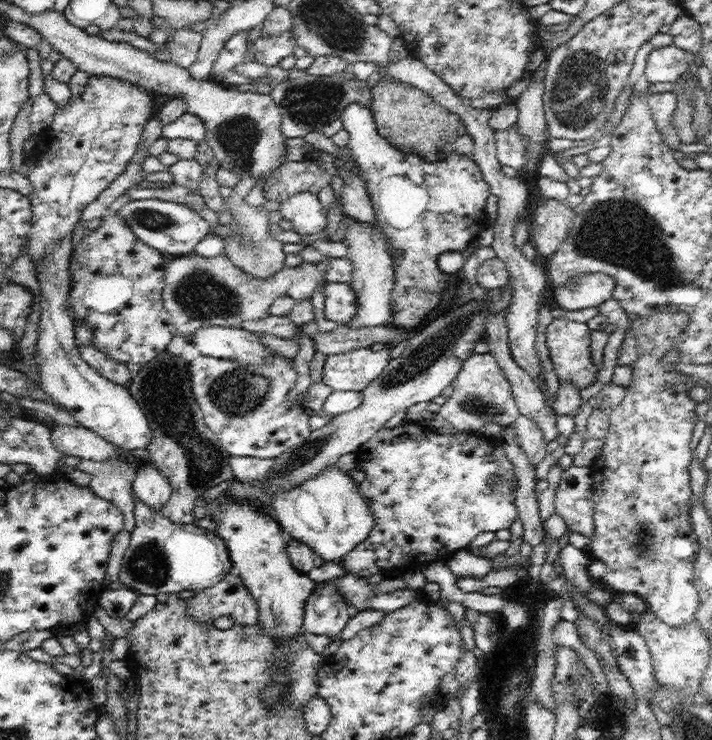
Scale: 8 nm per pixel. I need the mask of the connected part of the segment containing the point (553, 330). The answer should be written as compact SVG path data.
M556 319L547 329L547 346L558 381L562 386L572 386L581 391L598 380L602 367L592 360L592 333L587 324Z

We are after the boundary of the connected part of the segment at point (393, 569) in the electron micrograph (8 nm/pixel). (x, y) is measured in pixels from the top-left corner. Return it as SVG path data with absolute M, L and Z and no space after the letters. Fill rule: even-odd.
M403 422L391 429L380 429L354 454L357 467L365 474L365 480L356 487L372 515L372 528L368 538L346 555L341 564L361 578L376 573L400 577L406 572L422 569L444 552L469 546L482 532L495 533L510 528L519 515L515 503L519 480L501 436L486 437L469 432L440 434L429 424ZM492 474L501 478L497 487L488 487L487 480Z

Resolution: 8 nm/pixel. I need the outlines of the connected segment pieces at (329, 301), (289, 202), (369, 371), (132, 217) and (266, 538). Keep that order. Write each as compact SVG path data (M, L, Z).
M327 283L324 294L326 319L338 325L348 325L358 318L360 305L350 283Z
M313 192L290 195L280 202L280 210L283 218L292 222L291 230L300 236L320 234L327 227L327 210Z
M393 344L384 345L380 350L369 347L329 356L323 366L324 383L334 391L364 391L384 374L391 361Z
M154 198L126 203L119 213L133 228L140 240L162 253L181 256L195 252L195 246L210 232L210 224L194 209L182 203Z
M219 498L208 504L208 512L211 512L213 516L217 518L217 533L218 536L221 536L226 541L233 562L232 566L235 568L236 574L241 576L242 581L244 582L246 589L248 589L252 599L256 601L256 611L258 611L256 626L258 627L258 631L260 631L262 635L266 635L266 637L268 637L272 643L278 643L278 645L283 642L295 641L300 633L304 633L303 624L307 600L308 597L312 594L312 591L315 589L315 584L317 582L311 580L305 573L298 573L297 570L291 565L290 559L288 558L286 552L287 542L282 538L282 533L284 530L279 525L279 522L275 519L275 516L260 513L260 511L256 511L252 505L246 505L246 503L220 503L217 507L214 507L212 503L215 503L216 501L219 501Z

